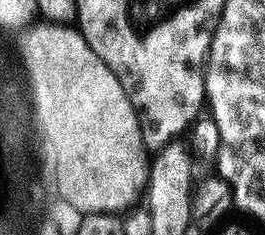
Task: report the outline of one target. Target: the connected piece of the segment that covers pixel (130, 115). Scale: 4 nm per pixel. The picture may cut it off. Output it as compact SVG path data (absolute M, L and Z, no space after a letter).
M40 20L36 23L27 25L26 28L18 34L19 45L17 52L22 58L31 61L29 71L32 75L32 85L35 90L35 114L38 118L38 137L42 138L41 147L43 149L43 161L45 163L46 174L49 179L53 179L55 185L58 185L59 192L63 193L62 197L66 197L66 202L73 203L79 212L86 215L88 213L113 213L122 214L122 209L127 209L135 200L140 200L141 194L144 192L147 183L147 161L143 159L144 143L139 135L139 119L131 100L127 98L127 92L121 87L121 83L117 79L117 75L113 75L113 71L102 61L97 55L97 51L93 51L93 47L89 47L89 43L80 35L78 28L72 27L70 24L56 25L54 21Z

